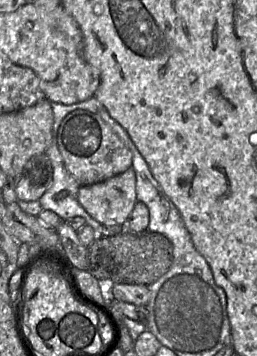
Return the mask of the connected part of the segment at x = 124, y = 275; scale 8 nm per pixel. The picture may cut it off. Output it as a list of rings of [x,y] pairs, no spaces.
[[[124,229],[115,236],[97,237],[87,247],[87,257],[87,271],[97,280],[148,286],[169,270],[173,262],[173,249],[170,241],[160,233],[133,233]]]

